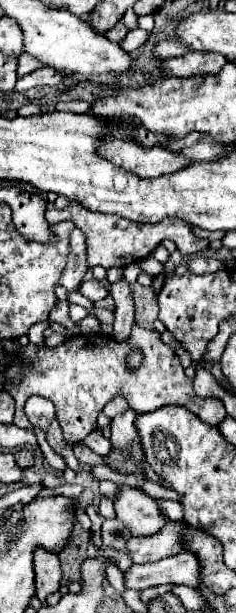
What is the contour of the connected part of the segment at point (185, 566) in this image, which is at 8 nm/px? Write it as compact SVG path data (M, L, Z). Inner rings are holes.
M185 551L155 563L141 563L133 565L125 573L125 585L127 589L143 591L147 587L155 585L195 585L201 587L201 571L203 565L199 557ZM187 581L199 581L199 583L187 583Z

